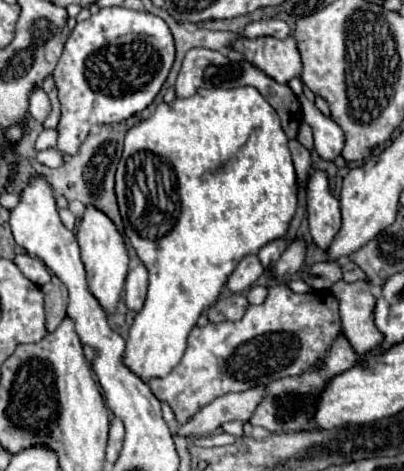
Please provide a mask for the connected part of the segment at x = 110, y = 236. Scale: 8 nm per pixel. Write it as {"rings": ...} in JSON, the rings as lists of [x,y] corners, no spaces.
{"rings":[[[92,206],[86,208],[86,212],[80,220],[80,228],[78,228],[76,238],[80,244],[80,258],[86,268],[88,290],[100,302],[104,312],[108,316],[112,316],[116,312],[118,300],[124,292],[124,280],[128,274],[128,252],[126,252],[124,240],[118,234],[116,226],[110,222],[110,218],[106,218],[106,214],[102,214],[100,210],[94,210]]]}

